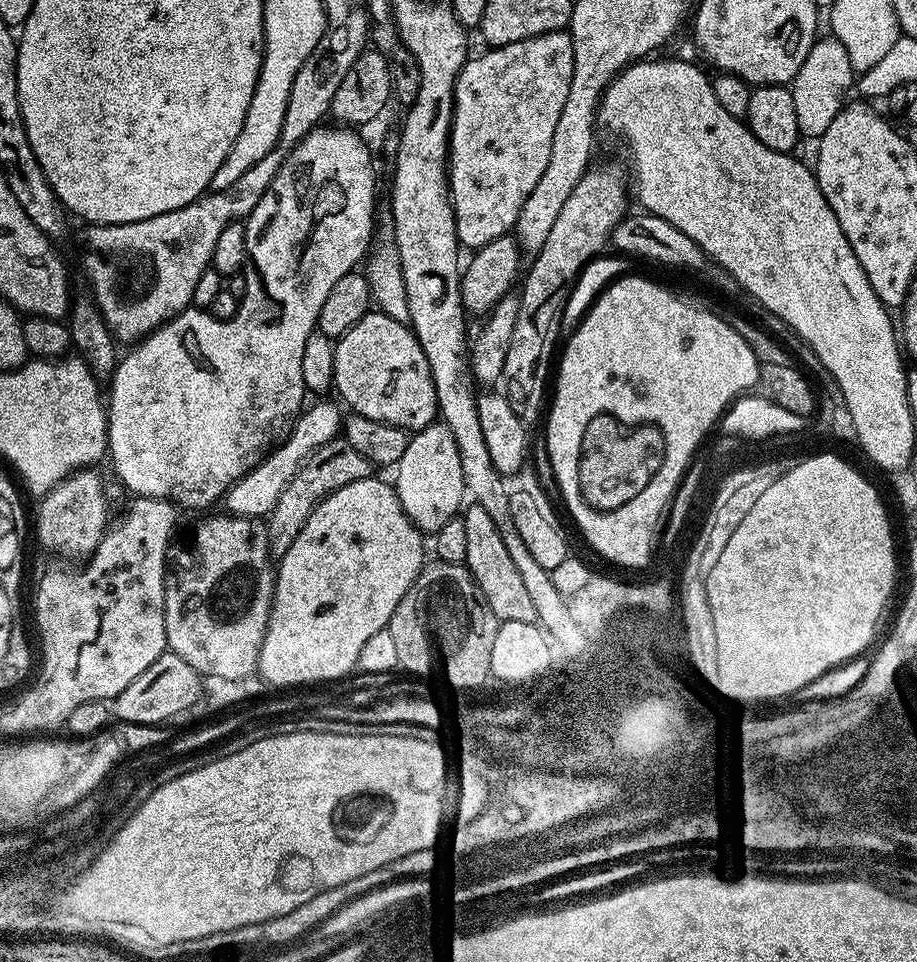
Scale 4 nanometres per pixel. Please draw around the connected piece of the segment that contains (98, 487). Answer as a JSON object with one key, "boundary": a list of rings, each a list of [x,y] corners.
{"boundary":[[[91,467],[81,468],[79,472],[58,482],[58,486],[51,488],[39,504],[40,509],[36,512],[36,536],[42,547],[49,548],[60,556],[91,556],[110,527],[104,484]]]}

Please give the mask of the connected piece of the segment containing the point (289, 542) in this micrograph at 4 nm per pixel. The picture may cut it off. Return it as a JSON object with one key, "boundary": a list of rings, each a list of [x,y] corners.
{"boundary":[[[337,438],[318,449],[301,466],[298,474],[294,474],[290,486],[282,490],[282,498],[274,502],[274,510],[266,517],[269,553],[276,558],[284,556],[286,550],[294,546],[294,538],[298,538],[302,526],[306,526],[310,514],[319,506],[324,497],[342,486],[350,486],[350,482],[365,480],[367,476],[373,475],[373,472],[374,465],[362,454],[358,454],[358,450],[354,450],[354,446],[350,446],[343,439]]]}

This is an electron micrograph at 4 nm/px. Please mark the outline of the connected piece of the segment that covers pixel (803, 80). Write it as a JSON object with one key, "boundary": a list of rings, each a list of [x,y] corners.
{"boundary":[[[831,34],[825,36],[825,40],[824,37],[817,39],[810,54],[806,54],[806,62],[802,62],[802,67],[798,69],[798,74],[790,85],[794,114],[798,114],[798,130],[804,138],[818,138],[826,134],[826,126],[834,122],[846,103],[844,95],[854,88],[854,73],[846,54],[846,46],[842,46],[842,42],[838,42]]]}

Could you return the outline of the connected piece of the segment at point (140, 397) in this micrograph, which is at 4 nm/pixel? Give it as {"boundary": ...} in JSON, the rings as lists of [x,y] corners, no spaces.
{"boundary":[[[321,126],[315,128],[310,134],[306,134],[304,140],[298,142],[298,146],[294,146],[294,150],[290,152],[286,159],[282,162],[282,166],[278,170],[278,174],[274,174],[274,182],[270,182],[270,190],[266,190],[266,194],[262,194],[262,202],[258,202],[258,206],[254,206],[254,210],[246,218],[244,229],[246,230],[246,250],[248,251],[247,263],[250,267],[247,269],[248,272],[248,289],[242,292],[242,299],[238,310],[234,314],[234,318],[229,320],[219,320],[211,316],[207,310],[201,310],[195,306],[189,306],[176,313],[175,316],[170,320],[165,320],[159,328],[153,328],[147,336],[135,341],[131,345],[132,348],[128,353],[119,357],[116,368],[112,371],[112,378],[110,381],[110,387],[112,390],[106,394],[106,411],[108,413],[108,451],[107,455],[112,456],[112,468],[116,471],[116,476],[125,484],[126,487],[132,491],[132,494],[136,496],[149,496],[150,498],[162,498],[163,500],[170,500],[175,502],[181,509],[187,510],[187,508],[208,508],[212,503],[219,501],[223,497],[224,493],[228,491],[228,487],[234,482],[238,482],[245,476],[250,469],[254,466],[258,466],[264,461],[265,456],[276,447],[280,441],[288,437],[288,433],[292,431],[292,425],[295,424],[297,416],[300,415],[302,409],[305,407],[306,389],[304,386],[304,379],[302,378],[302,353],[306,350],[306,338],[310,338],[310,334],[317,331],[320,323],[320,311],[322,310],[322,302],[326,302],[326,298],[330,294],[330,290],[334,290],[334,285],[338,283],[338,278],[342,278],[346,273],[353,271],[357,267],[356,264],[365,259],[369,255],[370,245],[374,240],[374,225],[377,223],[376,220],[376,168],[372,165],[372,152],[364,145],[364,140],[359,136],[359,131],[353,130],[348,126],[332,126],[336,128],[328,128],[329,126]]]}

